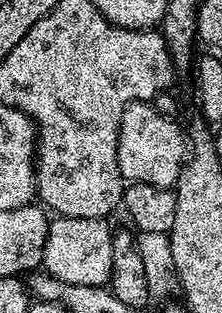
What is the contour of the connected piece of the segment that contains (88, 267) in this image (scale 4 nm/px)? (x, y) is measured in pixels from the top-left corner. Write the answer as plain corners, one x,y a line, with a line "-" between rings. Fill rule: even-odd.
55,217
47,228
42,266
45,273
56,276
68,284
85,286
106,286
112,272
112,240
114,230
105,218
63,218

